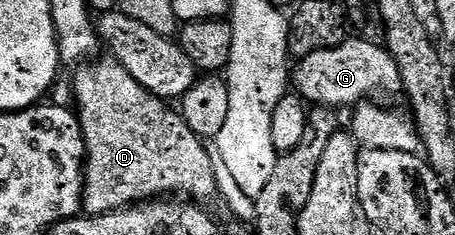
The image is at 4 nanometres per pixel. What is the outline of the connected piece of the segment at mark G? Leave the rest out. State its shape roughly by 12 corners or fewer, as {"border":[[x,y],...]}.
{"border":[[347,39],[292,69],[314,107],[357,107],[402,93],[381,44]]}

